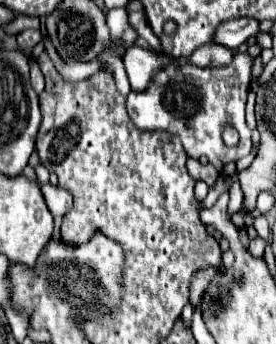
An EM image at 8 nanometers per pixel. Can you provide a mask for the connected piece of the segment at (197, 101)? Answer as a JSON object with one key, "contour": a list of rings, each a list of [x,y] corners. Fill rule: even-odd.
{"contour":[[[234,52],[232,62],[222,68],[172,64],[154,78],[146,92],[130,92],[126,98],[128,114],[140,130],[162,130],[174,134],[180,138],[190,158],[200,160],[204,156],[222,176],[234,176],[236,162],[252,150],[252,138],[246,126],[246,98],[252,84],[252,64],[254,60],[240,52]],[[228,126],[236,128],[240,134],[240,142],[234,148],[226,146],[222,138]]]}

